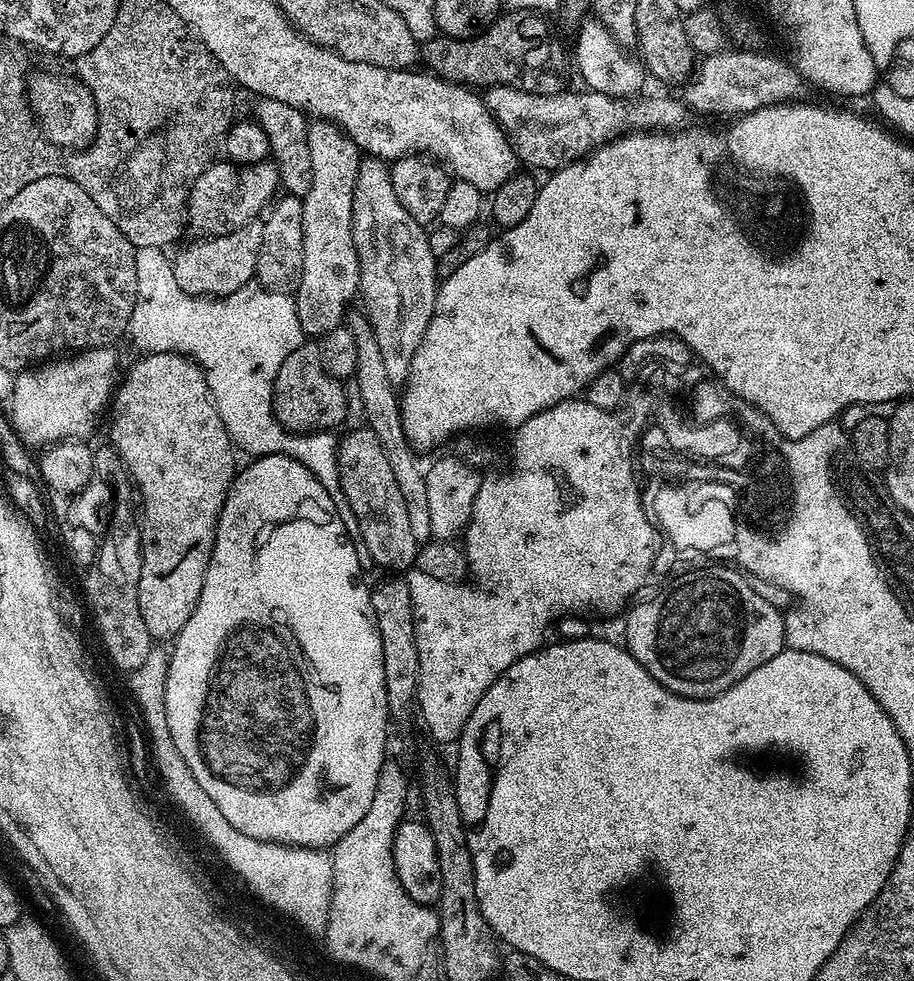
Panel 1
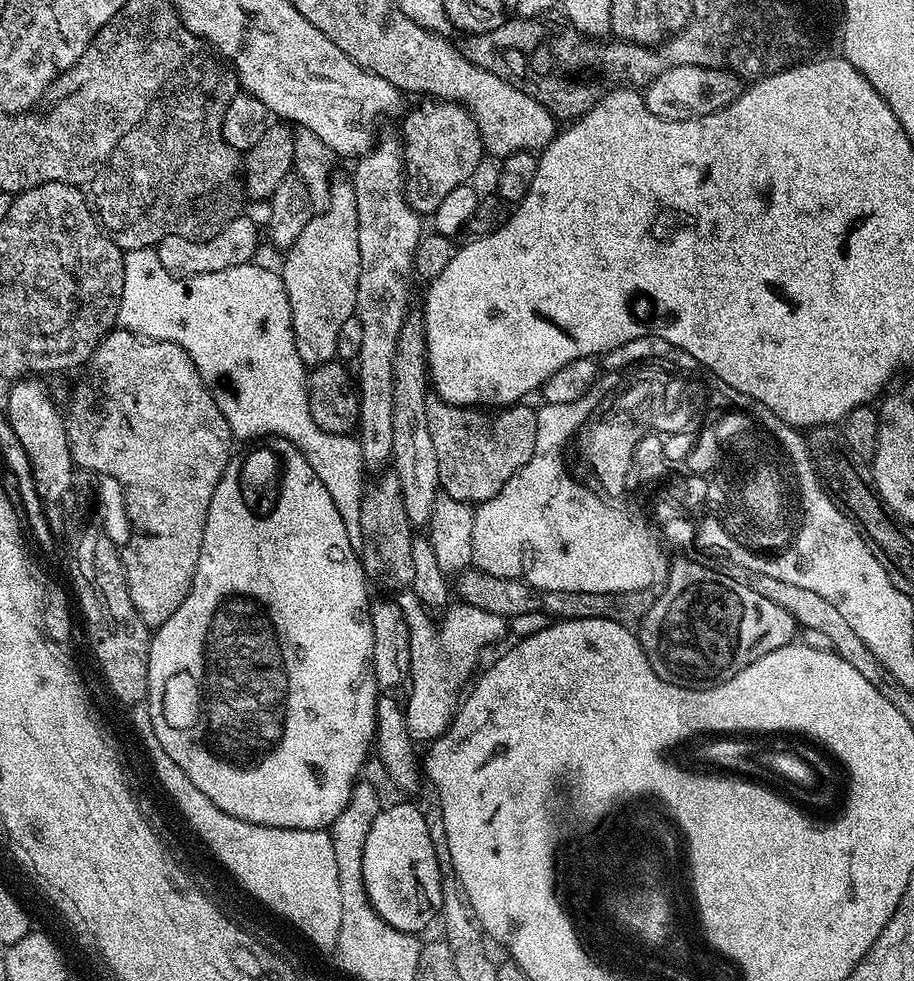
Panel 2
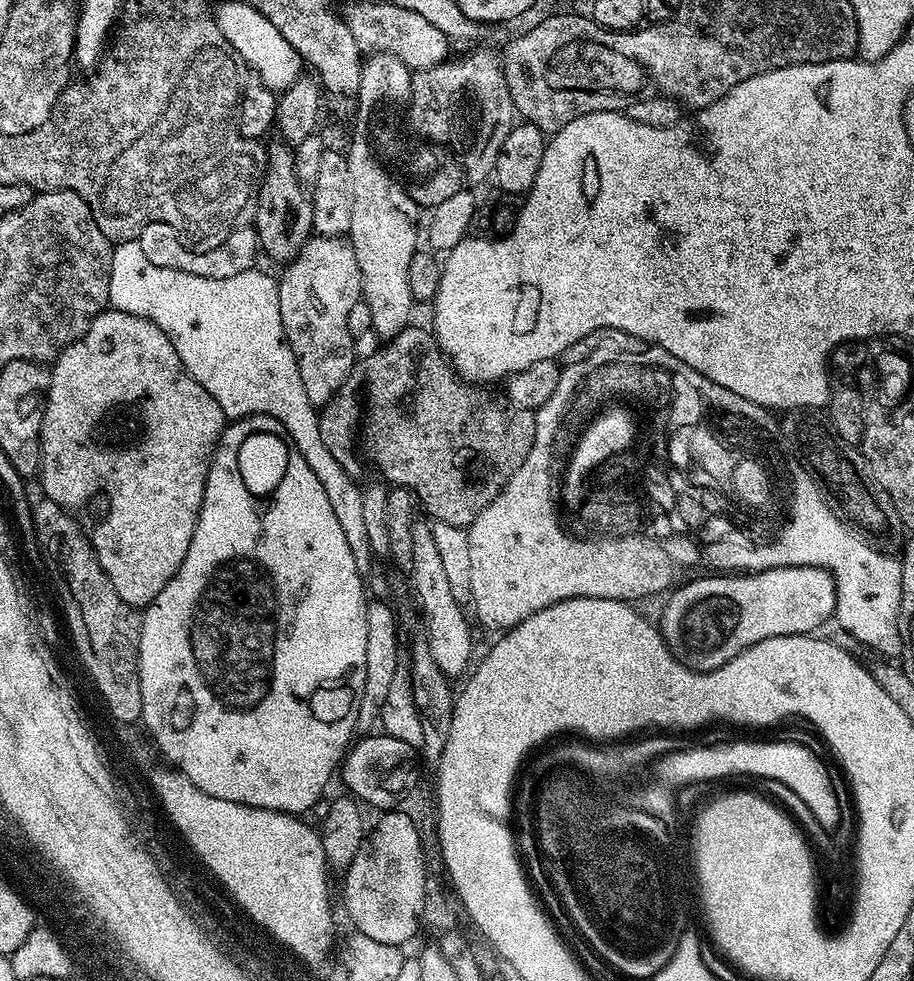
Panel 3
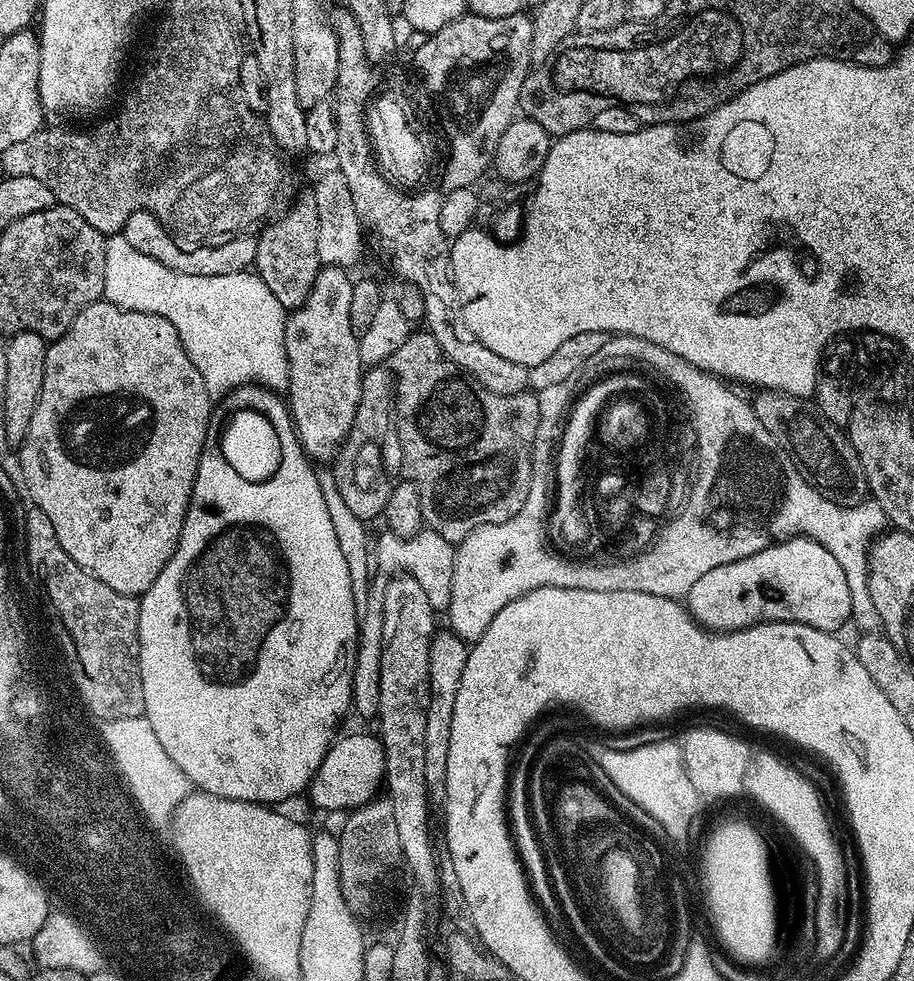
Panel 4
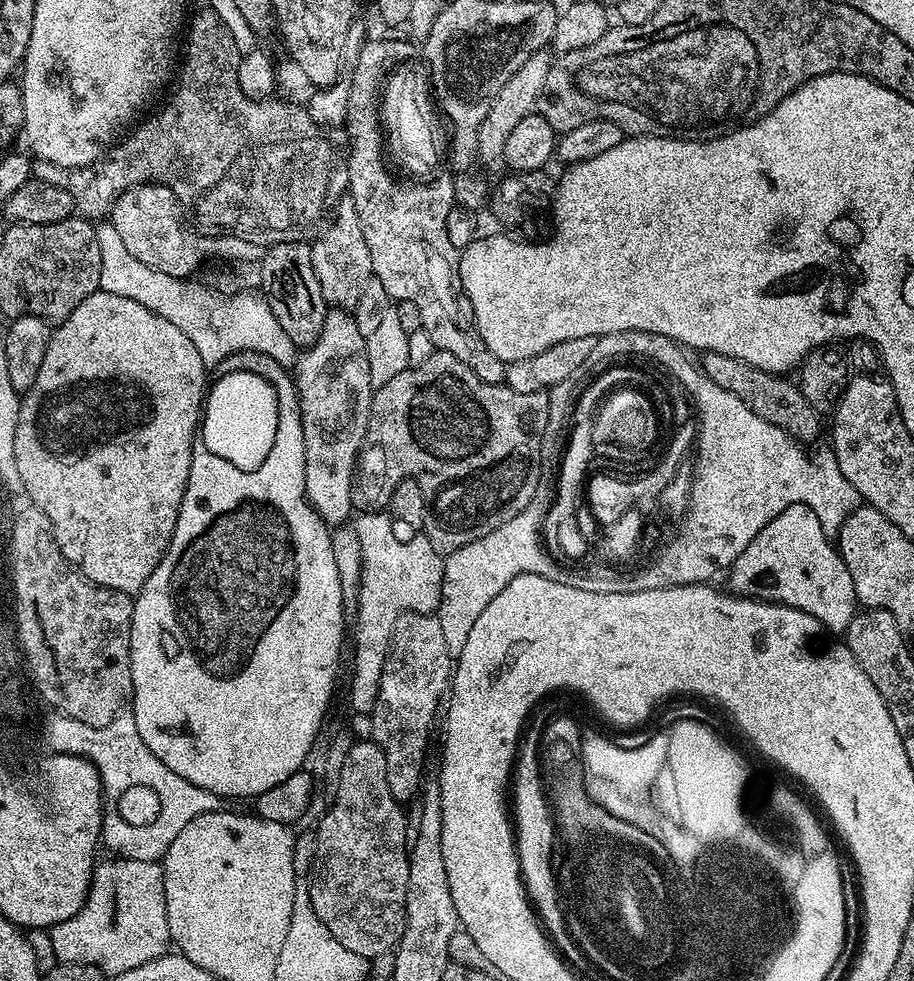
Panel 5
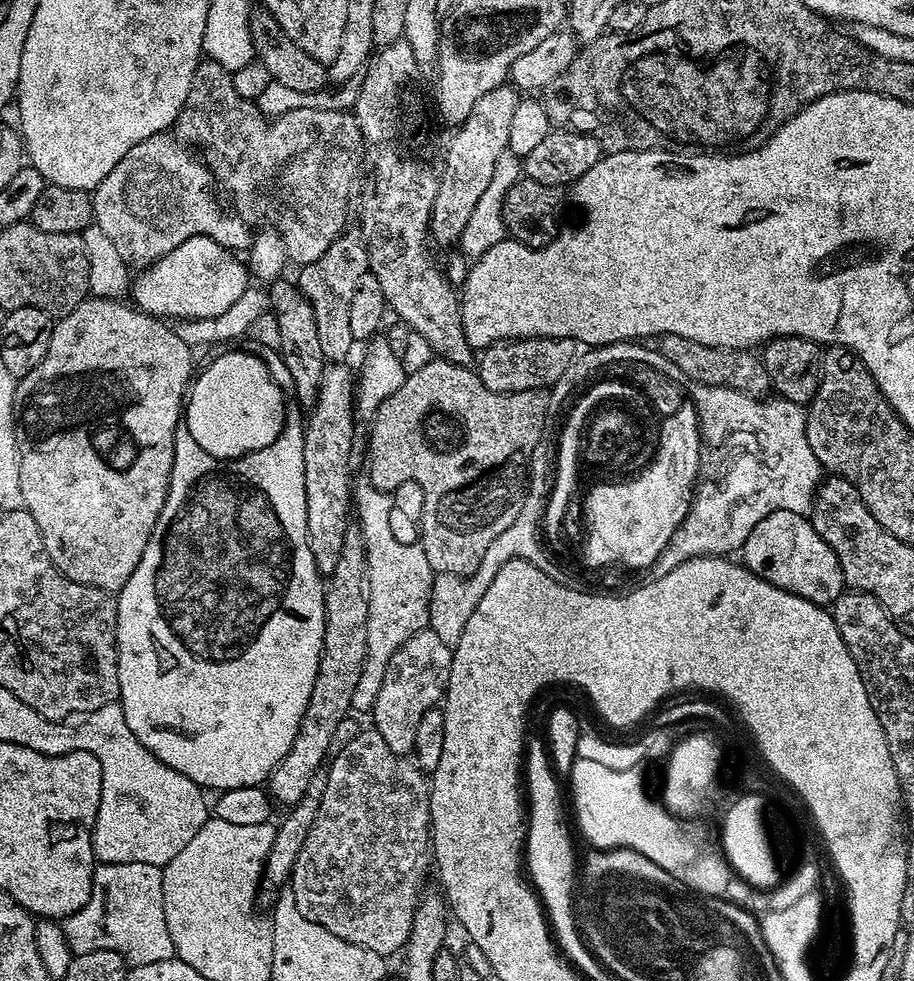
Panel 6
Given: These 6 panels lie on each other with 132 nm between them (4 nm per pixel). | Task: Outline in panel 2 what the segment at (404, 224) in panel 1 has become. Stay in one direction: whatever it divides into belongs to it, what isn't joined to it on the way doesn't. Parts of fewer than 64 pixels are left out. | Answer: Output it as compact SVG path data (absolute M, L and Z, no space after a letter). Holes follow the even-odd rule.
M409 311L398 334L398 346L394 354L394 414L392 429L394 430L394 450L390 461L396 480L400 483L400 496L404 499L406 518L413 529L425 527L434 510L434 502L441 491L438 478L440 456L434 454L434 442L430 442L430 426L426 422L426 410L430 399L430 377L428 375L428 343L424 341L424 326L419 311Z

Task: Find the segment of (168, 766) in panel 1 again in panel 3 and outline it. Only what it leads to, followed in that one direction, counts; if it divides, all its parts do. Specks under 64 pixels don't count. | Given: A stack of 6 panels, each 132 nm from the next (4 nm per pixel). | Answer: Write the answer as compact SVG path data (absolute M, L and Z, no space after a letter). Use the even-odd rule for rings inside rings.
M176 774L156 776L155 781L160 792L166 795L168 811L188 833L188 840L248 905L249 913L263 921L267 935L273 941L281 940L292 951L289 953L295 954L305 965L326 963L332 952L332 900L328 897L330 865L322 850L319 831L313 825L311 828L303 824L299 815L290 812L251 808L238 802L226 802L226 798L214 798L194 782L186 782Z

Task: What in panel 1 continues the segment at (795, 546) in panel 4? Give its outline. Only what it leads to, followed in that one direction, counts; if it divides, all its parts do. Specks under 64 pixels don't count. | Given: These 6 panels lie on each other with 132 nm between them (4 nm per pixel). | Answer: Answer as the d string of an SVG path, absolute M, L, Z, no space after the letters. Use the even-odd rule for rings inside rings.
M711 566L700 570L690 585L665 601L653 601L632 613L628 630L622 635L628 653L663 688L691 700L708 700L737 684L750 670L758 670L770 658L785 651L784 621L781 609L766 602L747 585L745 577L732 566Z

